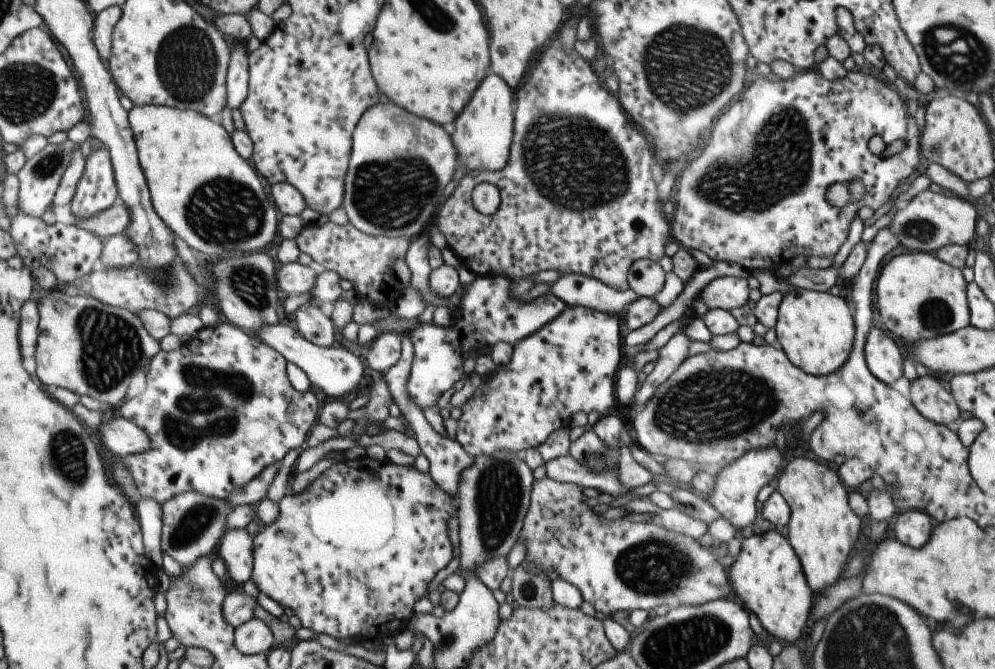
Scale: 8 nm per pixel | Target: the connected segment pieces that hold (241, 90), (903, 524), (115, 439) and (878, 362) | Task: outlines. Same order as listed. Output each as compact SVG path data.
M235 42L225 75L225 105L227 108L239 108L247 94L248 51L244 42Z
M907 510L898 513L897 521L893 526L893 536L903 546L909 548L921 548L929 536L934 522L932 518L919 510Z
M116 414L107 424L99 424L96 432L101 436L103 446L115 456L133 456L149 448L147 434Z
M881 326L871 327L867 332L863 350L865 364L879 382L886 385L901 378L901 352Z

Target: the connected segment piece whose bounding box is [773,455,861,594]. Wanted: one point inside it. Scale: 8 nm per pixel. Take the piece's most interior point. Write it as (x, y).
(821, 528)

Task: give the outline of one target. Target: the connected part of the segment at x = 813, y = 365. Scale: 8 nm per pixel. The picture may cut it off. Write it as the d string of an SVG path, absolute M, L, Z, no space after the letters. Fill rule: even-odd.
M790 289L777 308L774 331L776 345L795 368L815 376L827 376L839 370L851 352L854 339L852 311L843 296L827 292Z

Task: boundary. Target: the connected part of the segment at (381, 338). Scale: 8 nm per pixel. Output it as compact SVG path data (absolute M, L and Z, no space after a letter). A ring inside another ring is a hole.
M386 332L377 335L369 346L369 351L365 356L365 362L371 370L376 372L391 371L392 367L398 366L402 361L402 342L399 333Z

